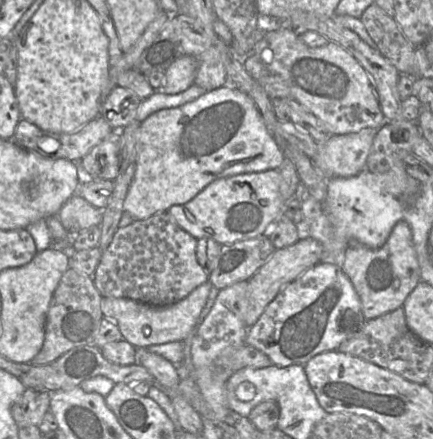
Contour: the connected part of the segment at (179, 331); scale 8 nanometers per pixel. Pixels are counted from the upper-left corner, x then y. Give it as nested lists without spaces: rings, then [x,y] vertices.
[[[207,281],[184,299],[169,306],[154,306],[128,298],[104,297],[101,301],[103,316],[114,321],[124,340],[135,348],[148,348],[168,342],[183,341],[197,328],[199,316],[206,304],[212,284]]]

